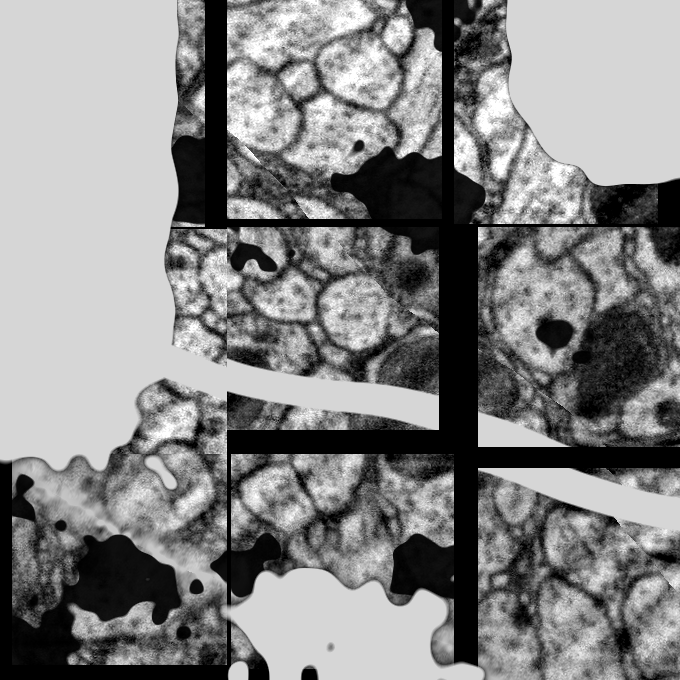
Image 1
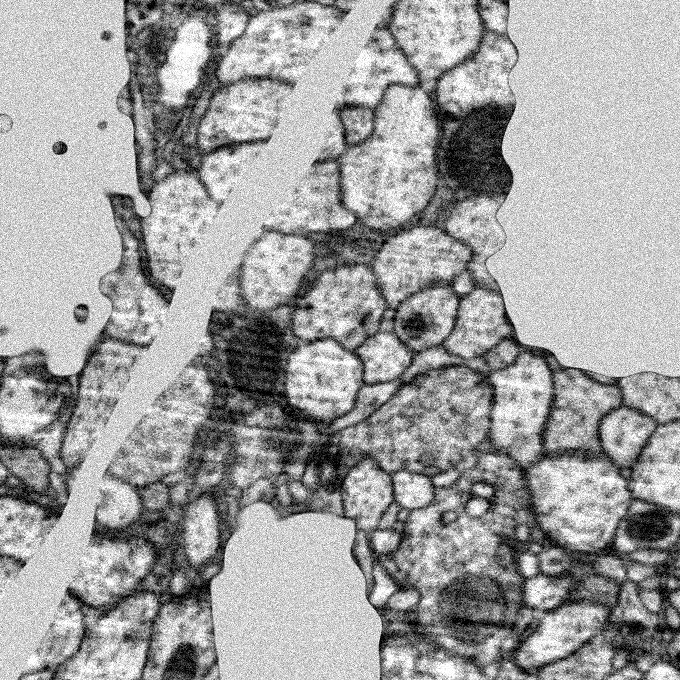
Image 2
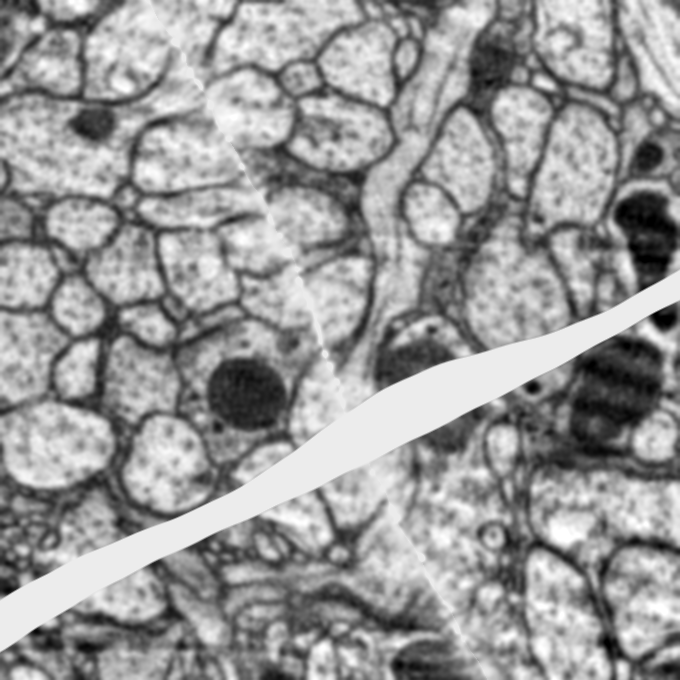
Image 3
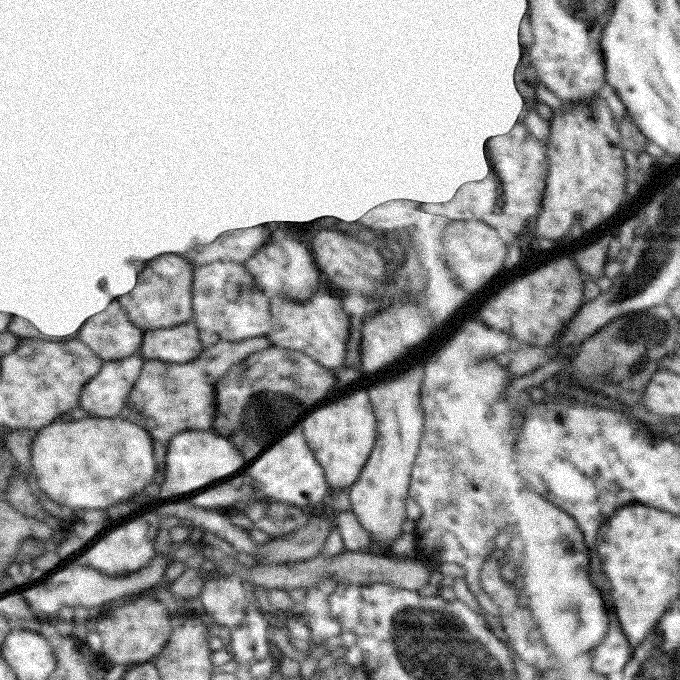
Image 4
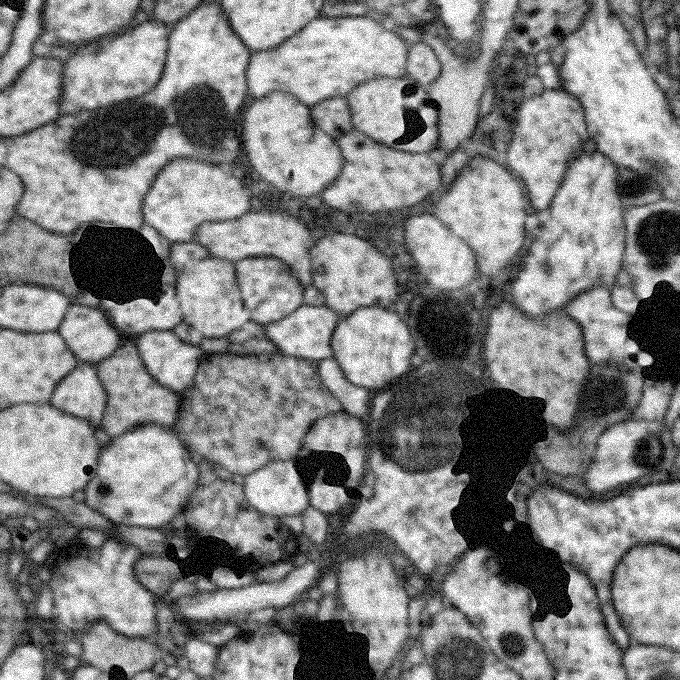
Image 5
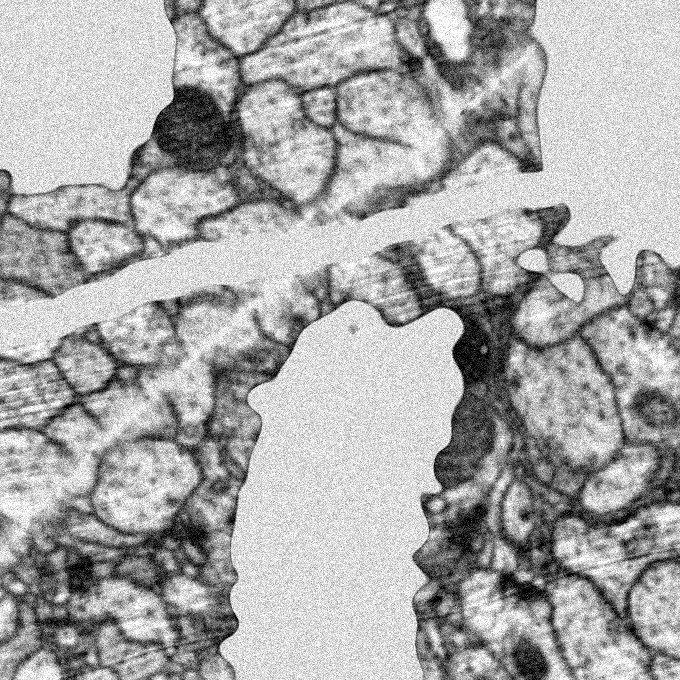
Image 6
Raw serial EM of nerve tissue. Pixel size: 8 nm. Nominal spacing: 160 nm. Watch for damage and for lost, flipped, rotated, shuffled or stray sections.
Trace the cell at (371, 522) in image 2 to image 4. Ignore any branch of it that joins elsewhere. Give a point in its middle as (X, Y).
(338, 420)

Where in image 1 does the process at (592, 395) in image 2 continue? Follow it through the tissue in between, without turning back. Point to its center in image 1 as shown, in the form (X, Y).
(154, 417)

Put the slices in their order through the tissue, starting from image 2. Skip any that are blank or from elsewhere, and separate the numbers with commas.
2, 6, 5, 1, 3, 4

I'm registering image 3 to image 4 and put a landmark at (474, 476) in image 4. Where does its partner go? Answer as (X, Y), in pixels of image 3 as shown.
(474, 506)

